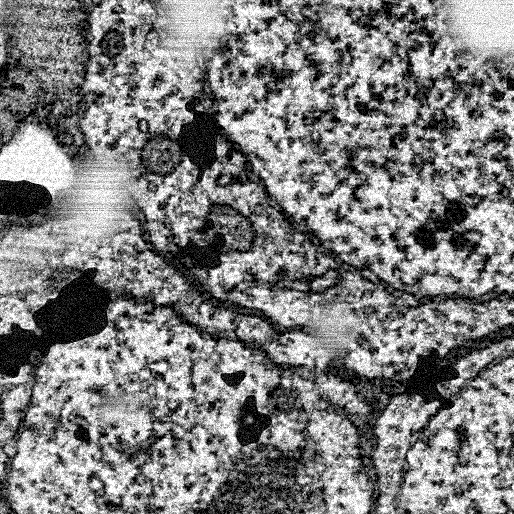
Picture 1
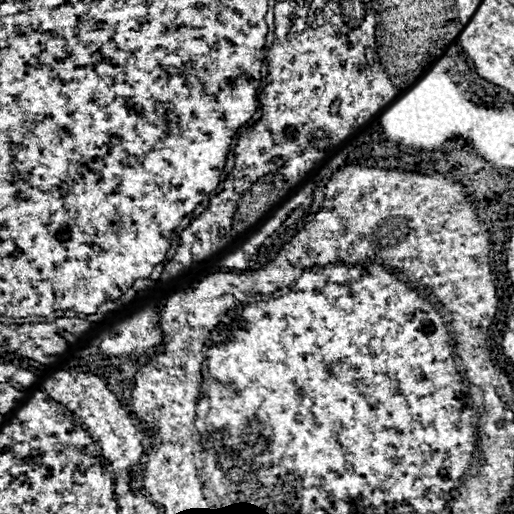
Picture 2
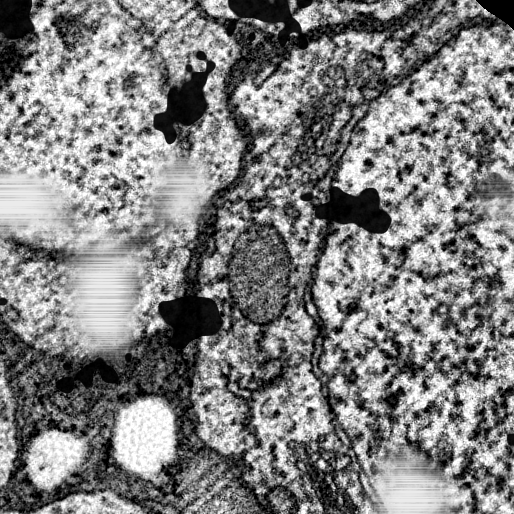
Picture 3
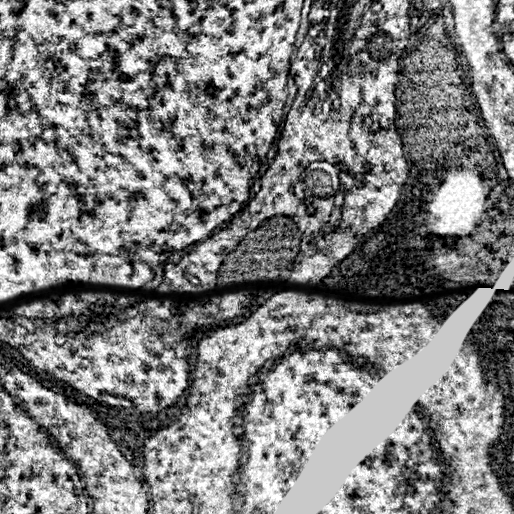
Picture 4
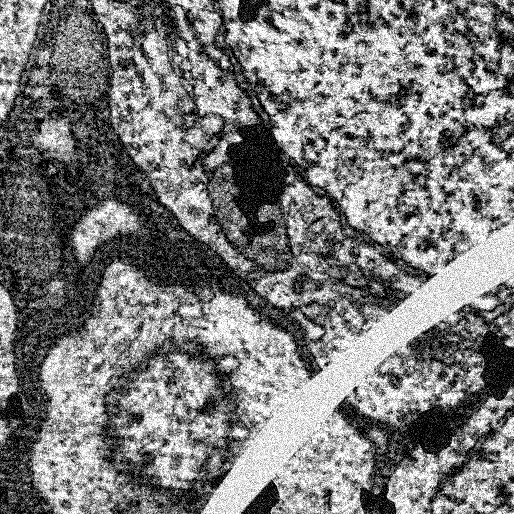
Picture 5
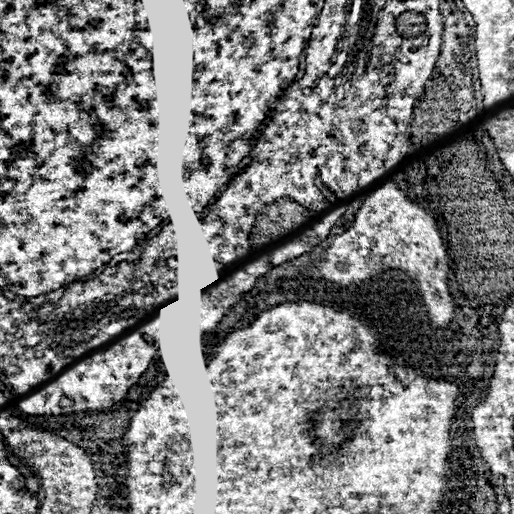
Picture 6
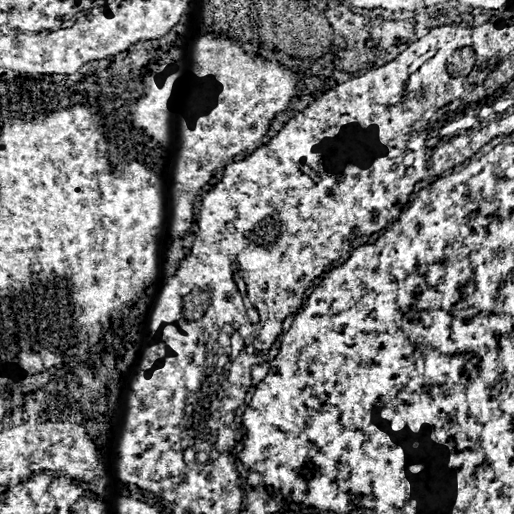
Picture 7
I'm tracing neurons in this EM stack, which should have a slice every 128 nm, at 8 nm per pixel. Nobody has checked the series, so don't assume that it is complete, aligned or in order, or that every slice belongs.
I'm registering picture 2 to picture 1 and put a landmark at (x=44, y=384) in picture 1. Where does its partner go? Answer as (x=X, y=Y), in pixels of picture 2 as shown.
(x=444, y=323)

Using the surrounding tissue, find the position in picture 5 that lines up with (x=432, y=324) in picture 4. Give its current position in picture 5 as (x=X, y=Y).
(x=76, y=301)

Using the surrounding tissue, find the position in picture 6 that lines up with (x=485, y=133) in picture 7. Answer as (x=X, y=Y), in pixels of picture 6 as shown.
(x=341, y=0)

